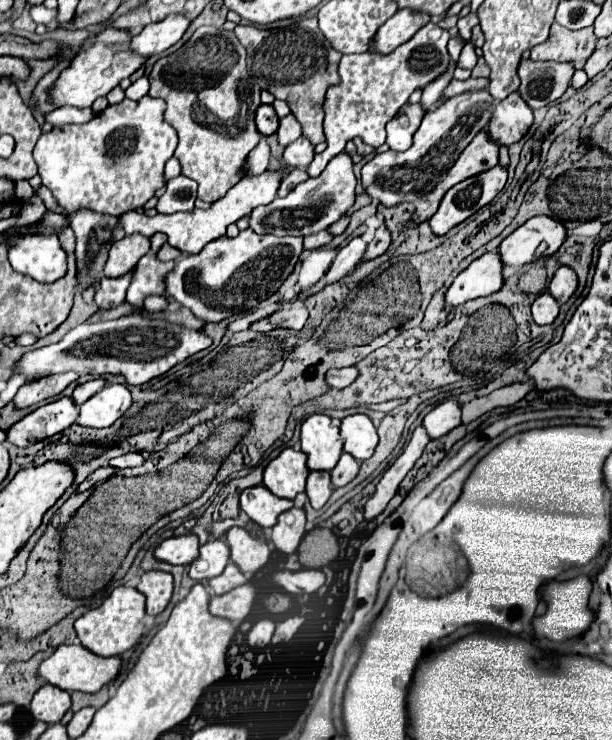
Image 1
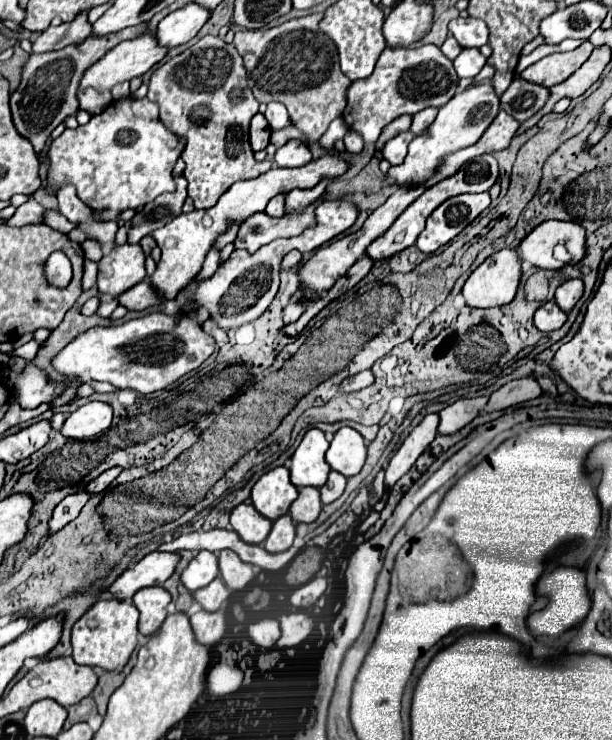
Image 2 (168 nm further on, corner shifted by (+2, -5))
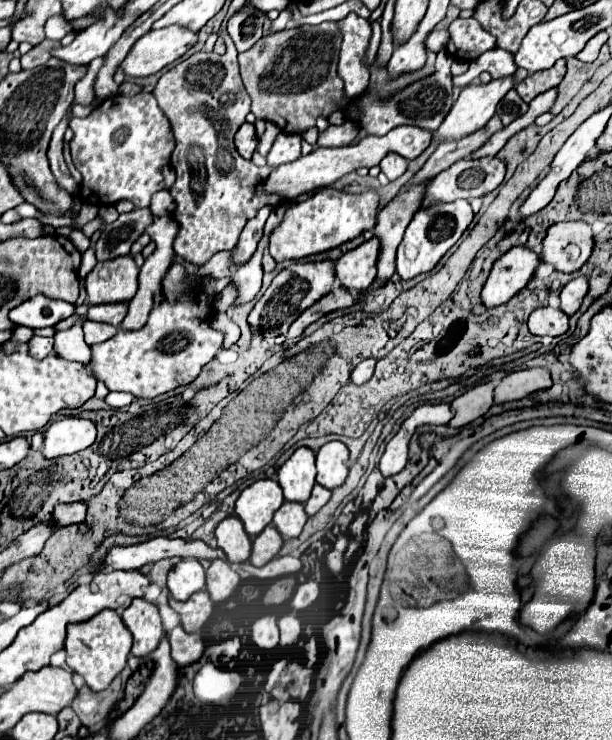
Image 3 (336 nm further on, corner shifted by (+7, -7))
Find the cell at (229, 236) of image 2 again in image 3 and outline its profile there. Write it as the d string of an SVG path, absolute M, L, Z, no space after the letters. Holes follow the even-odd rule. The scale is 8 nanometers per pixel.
M228 37L224 55L198 51L168 69L152 91L176 135L176 149L170 161L176 171L176 183L170 193L176 201L172 217L180 223L180 235L176 237L174 251L196 265L204 265L218 251L232 249L240 239L240 231L260 207L282 201L256 199L256 195L252 195L252 185L266 179L272 169L246 161L234 145L234 135L250 113L250 97L242 85L236 55L238 51ZM194 167L196 187L192 187Z

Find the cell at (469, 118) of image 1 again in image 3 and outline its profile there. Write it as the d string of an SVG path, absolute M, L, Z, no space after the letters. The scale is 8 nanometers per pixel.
M512 77L494 79L488 85L468 85L434 131L436 141L460 141L482 129L496 111L498 101L514 87Z

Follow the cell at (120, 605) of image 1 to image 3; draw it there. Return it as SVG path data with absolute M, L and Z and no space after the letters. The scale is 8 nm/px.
M104 609L104 611L100 611L98 615L94 615L88 621L70 625L66 641L64 641L68 667L74 673L82 675L86 685L92 691L106 689L112 683L112 679L126 667L130 647L132 647L132 633L124 625L122 617L112 609Z

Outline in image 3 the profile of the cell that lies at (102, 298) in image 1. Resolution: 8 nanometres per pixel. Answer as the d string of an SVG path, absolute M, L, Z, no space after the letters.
M36 295L28 301L24 301L22 305L14 307L10 311L10 319L16 325L24 325L30 329L36 327L52 327L56 325L60 319L66 319L74 313L74 305L64 303L64 301L54 301L42 295Z

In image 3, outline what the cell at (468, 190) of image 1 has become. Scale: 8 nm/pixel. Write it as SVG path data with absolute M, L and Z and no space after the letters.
M452 201L452 203L434 203L426 209L416 211L412 223L406 229L404 241L398 247L396 255L396 271L400 279L412 279L424 271L430 271L442 255L460 239L460 235L466 231L466 227L472 223L474 213L468 201Z

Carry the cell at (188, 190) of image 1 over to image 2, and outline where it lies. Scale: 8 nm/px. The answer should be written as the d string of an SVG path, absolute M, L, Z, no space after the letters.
M183 175L175 177L175 191L161 193L153 203L145 205L131 219L131 227L127 231L127 243L139 243L151 231L167 225L171 219L181 215L181 207L187 199L187 181Z

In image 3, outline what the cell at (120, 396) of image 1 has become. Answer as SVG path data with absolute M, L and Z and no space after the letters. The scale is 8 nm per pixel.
M62 417L44 431L42 453L48 459L70 455L90 447L96 439L96 423L82 417Z

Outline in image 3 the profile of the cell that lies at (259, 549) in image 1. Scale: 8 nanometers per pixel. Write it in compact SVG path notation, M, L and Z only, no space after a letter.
M216 559L206 569L206 591L214 603L226 601L240 583L240 575L226 563L226 559Z

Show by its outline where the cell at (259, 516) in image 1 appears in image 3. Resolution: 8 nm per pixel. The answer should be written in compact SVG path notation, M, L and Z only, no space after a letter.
M230 515L226 517L218 527L216 527L216 541L218 541L218 547L224 549L228 561L232 563L240 563L240 561L246 561L248 555L250 555L250 543L252 539L248 537L246 529L244 529L244 523L240 523L240 517L236 515Z

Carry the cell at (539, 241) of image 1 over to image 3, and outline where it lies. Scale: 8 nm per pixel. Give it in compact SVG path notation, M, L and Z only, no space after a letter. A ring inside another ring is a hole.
M582 221L556 223L548 229L546 237L542 239L540 261L552 263L562 273L574 273L588 261L592 245L594 245L594 235L588 223ZM568 243L576 243L580 247L580 257L576 261L568 261L566 253L562 251Z

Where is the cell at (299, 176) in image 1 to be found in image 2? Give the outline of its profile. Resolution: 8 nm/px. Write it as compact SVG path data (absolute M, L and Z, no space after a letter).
M285 195L273 197L269 201L269 205L265 207L265 213L269 213L269 217L281 217L283 215L283 199L285 199Z

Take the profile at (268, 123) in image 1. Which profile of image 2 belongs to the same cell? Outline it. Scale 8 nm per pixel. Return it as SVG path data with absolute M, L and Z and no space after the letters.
M257 113L251 119L251 131L249 131L249 143L253 151L261 151L269 145L269 125L261 113Z

